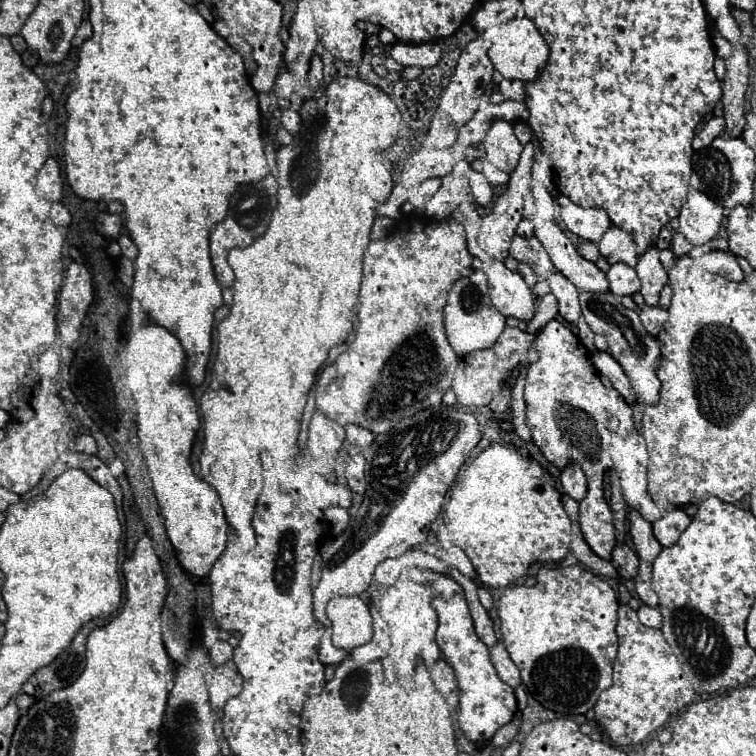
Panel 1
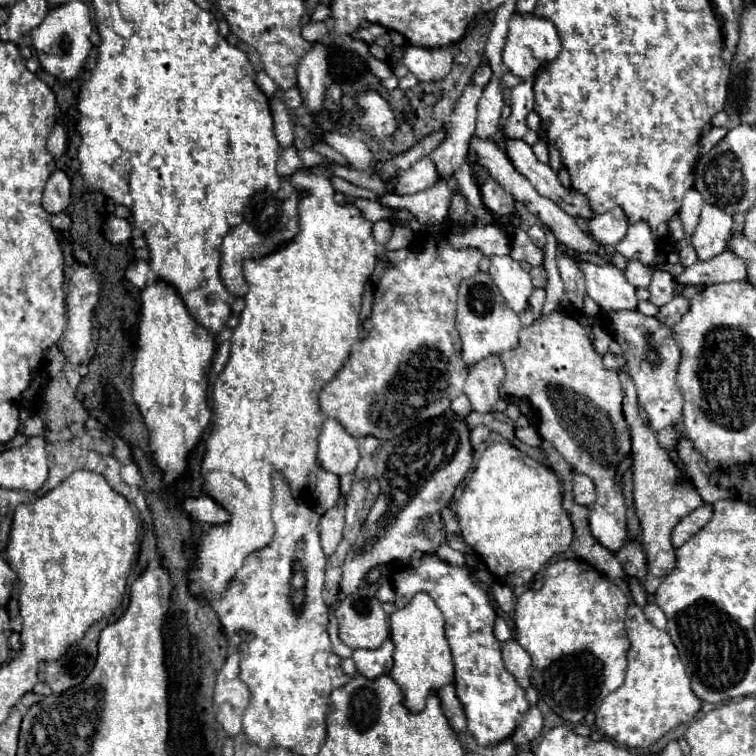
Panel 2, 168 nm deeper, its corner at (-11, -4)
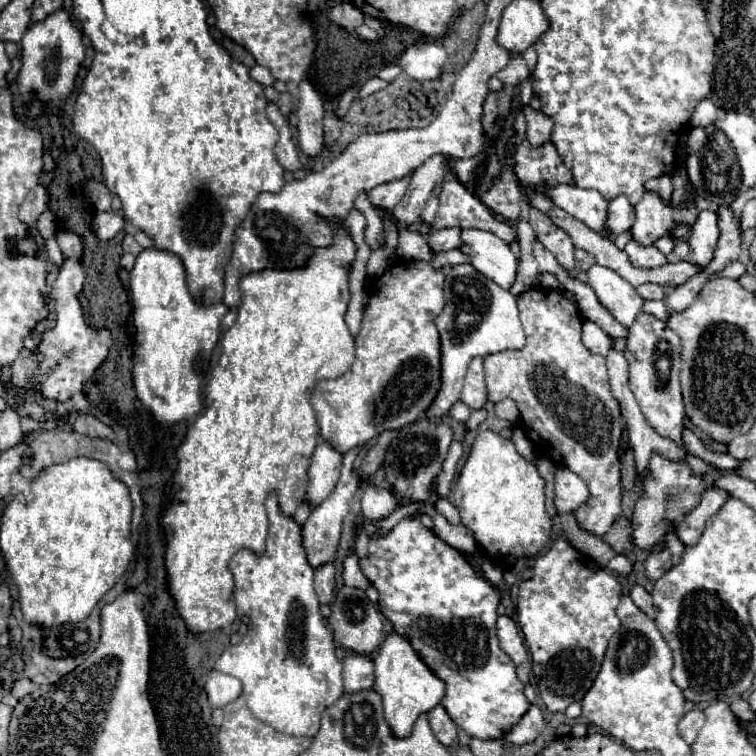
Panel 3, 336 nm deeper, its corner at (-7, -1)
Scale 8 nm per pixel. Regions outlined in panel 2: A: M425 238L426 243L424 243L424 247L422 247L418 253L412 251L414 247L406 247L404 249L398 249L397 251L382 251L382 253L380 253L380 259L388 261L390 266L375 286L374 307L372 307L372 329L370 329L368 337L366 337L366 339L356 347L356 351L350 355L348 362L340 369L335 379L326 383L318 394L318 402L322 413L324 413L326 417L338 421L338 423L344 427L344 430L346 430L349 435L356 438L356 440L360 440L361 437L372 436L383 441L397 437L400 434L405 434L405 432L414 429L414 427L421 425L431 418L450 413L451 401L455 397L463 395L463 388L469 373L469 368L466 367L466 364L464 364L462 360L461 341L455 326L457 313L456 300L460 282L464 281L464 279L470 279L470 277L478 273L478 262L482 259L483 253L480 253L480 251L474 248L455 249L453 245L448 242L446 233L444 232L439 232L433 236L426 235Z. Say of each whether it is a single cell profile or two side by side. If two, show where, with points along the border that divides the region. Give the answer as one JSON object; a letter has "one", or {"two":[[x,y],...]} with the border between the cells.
{"A":"one"}

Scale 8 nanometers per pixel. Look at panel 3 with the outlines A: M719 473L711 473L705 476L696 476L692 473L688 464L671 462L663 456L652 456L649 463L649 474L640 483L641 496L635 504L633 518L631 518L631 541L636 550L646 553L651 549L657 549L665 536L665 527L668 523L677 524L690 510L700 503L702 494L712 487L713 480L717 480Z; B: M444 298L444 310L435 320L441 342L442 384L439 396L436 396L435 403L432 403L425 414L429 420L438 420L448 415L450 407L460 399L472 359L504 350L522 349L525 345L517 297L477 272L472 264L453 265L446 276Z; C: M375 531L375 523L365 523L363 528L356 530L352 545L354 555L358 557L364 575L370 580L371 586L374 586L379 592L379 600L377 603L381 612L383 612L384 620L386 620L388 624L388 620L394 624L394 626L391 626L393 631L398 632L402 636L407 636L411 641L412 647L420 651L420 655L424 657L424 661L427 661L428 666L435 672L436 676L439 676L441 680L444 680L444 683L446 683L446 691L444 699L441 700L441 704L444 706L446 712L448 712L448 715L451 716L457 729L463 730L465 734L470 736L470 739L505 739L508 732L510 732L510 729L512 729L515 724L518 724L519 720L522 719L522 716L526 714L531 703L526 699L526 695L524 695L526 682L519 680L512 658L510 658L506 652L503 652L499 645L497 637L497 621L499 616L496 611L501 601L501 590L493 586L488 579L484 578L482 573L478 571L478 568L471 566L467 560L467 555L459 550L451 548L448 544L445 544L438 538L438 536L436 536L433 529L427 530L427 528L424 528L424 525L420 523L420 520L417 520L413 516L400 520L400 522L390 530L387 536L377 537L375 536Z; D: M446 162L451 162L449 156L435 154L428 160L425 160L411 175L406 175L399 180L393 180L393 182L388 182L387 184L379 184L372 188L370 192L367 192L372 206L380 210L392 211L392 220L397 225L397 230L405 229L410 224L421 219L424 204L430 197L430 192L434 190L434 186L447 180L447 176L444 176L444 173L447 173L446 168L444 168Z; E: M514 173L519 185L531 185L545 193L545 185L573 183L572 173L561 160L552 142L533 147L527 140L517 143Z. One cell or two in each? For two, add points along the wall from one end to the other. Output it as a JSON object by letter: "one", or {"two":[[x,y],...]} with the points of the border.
{"A":"one","B":"one","C":"one","D":{"two":[[411,175],[409,186],[392,210]]},"E":"one"}

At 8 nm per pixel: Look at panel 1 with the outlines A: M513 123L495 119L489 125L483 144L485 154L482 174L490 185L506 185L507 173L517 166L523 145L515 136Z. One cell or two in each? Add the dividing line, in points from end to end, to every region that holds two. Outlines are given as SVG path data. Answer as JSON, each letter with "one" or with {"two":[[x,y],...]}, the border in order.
{"A":{"two":[[485,162],[487,161],[492,166],[506,173]]}}

